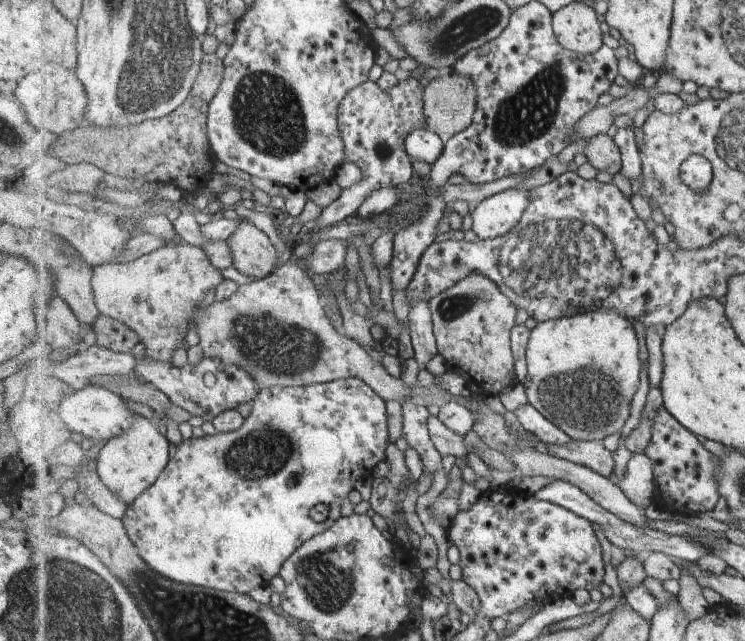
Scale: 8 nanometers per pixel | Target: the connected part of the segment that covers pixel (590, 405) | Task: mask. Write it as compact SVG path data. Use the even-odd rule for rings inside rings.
M597 308L561 320L538 323L530 335L527 347L529 376L523 380L527 402L531 403L547 420L554 422L569 436L577 438L579 432L591 432L595 441L621 432L623 424L633 412L633 396L641 384L645 363L639 360L639 342L631 320L611 308Z

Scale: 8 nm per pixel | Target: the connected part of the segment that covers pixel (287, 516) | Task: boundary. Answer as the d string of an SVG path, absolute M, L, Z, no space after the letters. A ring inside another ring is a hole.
M359 377L297 387L262 387L257 398L252 400L252 411L245 419L243 428L238 428L235 432L217 432L211 436L185 439L179 446L171 446L171 462L165 472L161 474L155 486L141 494L133 504L128 504L128 511L122 518L129 536L137 546L138 554L153 568L154 572L159 572L165 578L187 586L203 586L223 592L244 594L253 588L265 588L273 576L280 574L284 562L300 546L303 546L307 540L311 540L313 536L331 528L342 517L341 504L355 488L355 484L361 479L370 478L377 466L386 461L385 450L393 443L389 441L385 401L379 396L378 391ZM318 503L329 507L329 515L323 522L315 522L309 516L309 510Z

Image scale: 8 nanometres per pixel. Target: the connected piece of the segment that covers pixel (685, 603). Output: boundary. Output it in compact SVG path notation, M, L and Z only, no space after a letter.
M682 570L679 584L681 589L677 598L679 602L681 602L687 618L689 618L690 621L703 618L703 616L711 610L711 605L701 593L703 586L701 586L699 578L695 578L695 576L691 574L691 570Z

